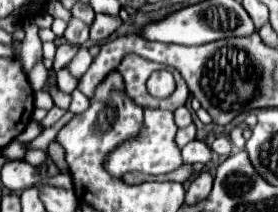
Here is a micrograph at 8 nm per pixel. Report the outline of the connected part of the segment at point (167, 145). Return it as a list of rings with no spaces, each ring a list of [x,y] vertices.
[[[163,109],[145,111],[145,125],[143,125],[139,137],[125,141],[121,147],[117,147],[109,155],[107,171],[115,177],[121,177],[127,171],[141,171],[147,175],[165,175],[165,173],[175,171],[177,167],[183,165],[181,151],[175,145],[175,133],[177,133],[177,125],[173,121],[171,111],[163,111]]]

